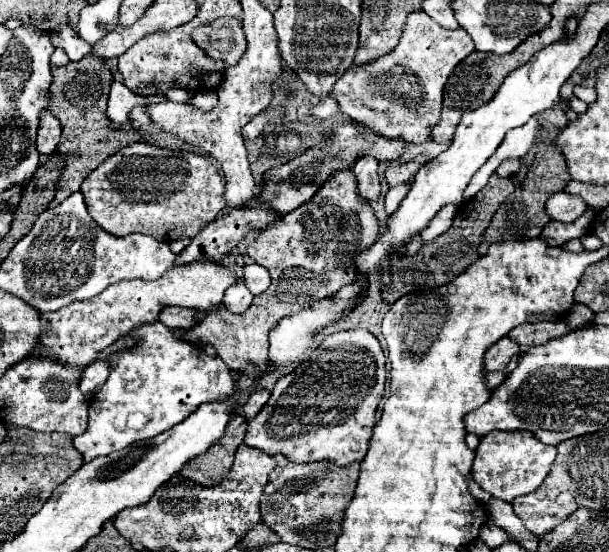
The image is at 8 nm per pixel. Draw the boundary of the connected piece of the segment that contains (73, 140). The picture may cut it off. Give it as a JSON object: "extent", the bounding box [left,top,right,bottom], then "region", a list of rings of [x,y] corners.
{"extent":[48,57,140,207],"region":[[[84,57],[80,61],[70,61],[66,67],[52,67],[52,85],[50,85],[50,105],[48,109],[60,119],[62,123],[62,137],[58,151],[66,161],[66,167],[58,179],[56,197],[50,207],[60,205],[68,195],[80,191],[82,181],[110,155],[120,151],[122,147],[140,141],[140,133],[132,125],[116,127],[106,117],[106,101],[112,83],[112,71],[98,57]]]}

